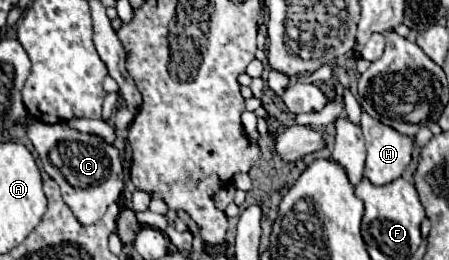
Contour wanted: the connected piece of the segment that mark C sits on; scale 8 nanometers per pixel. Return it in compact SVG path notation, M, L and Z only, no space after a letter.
M24 121L24 125L28 129L28 139L38 153L42 169L58 183L62 199L70 207L72 215L82 225L96 223L106 213L106 207L120 199L120 193L124 189L122 161L118 149L104 143L96 135L74 131L66 123L46 125L42 121Z

